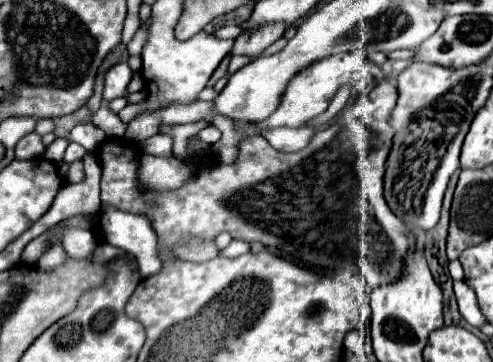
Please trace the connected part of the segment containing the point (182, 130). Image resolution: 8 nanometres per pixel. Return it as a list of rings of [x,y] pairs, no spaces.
[[[204,120],[200,122],[194,122],[194,124],[176,124],[176,126],[168,126],[168,124],[162,124],[158,128],[160,134],[168,134],[172,136],[174,140],[174,154],[180,156],[182,160],[186,160],[186,144],[188,144],[188,138],[196,136],[202,128],[206,128],[208,124]]]

